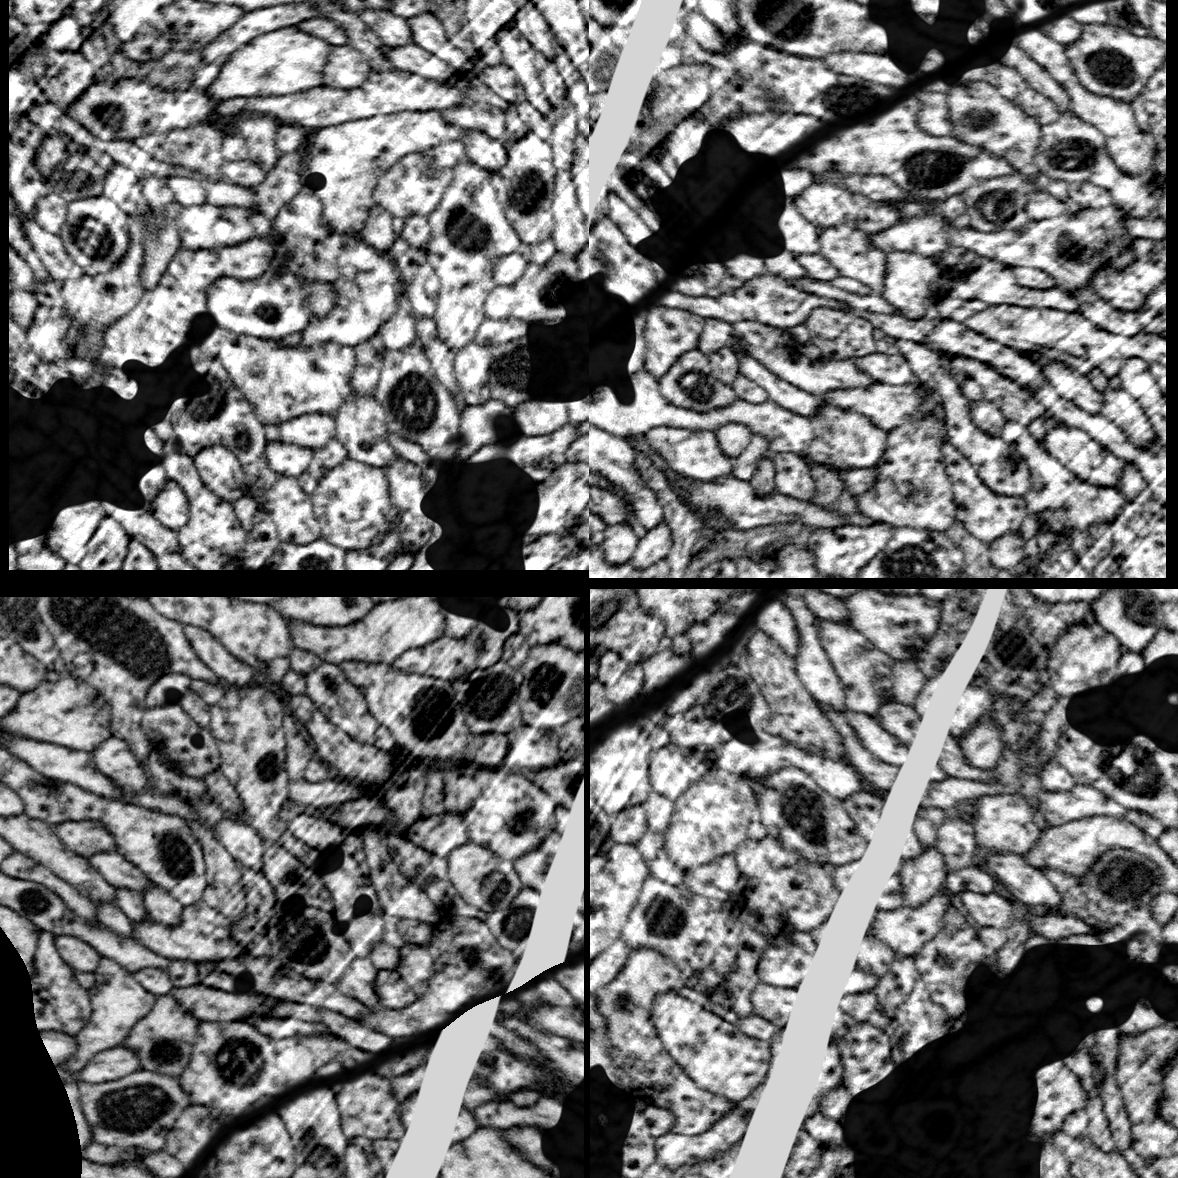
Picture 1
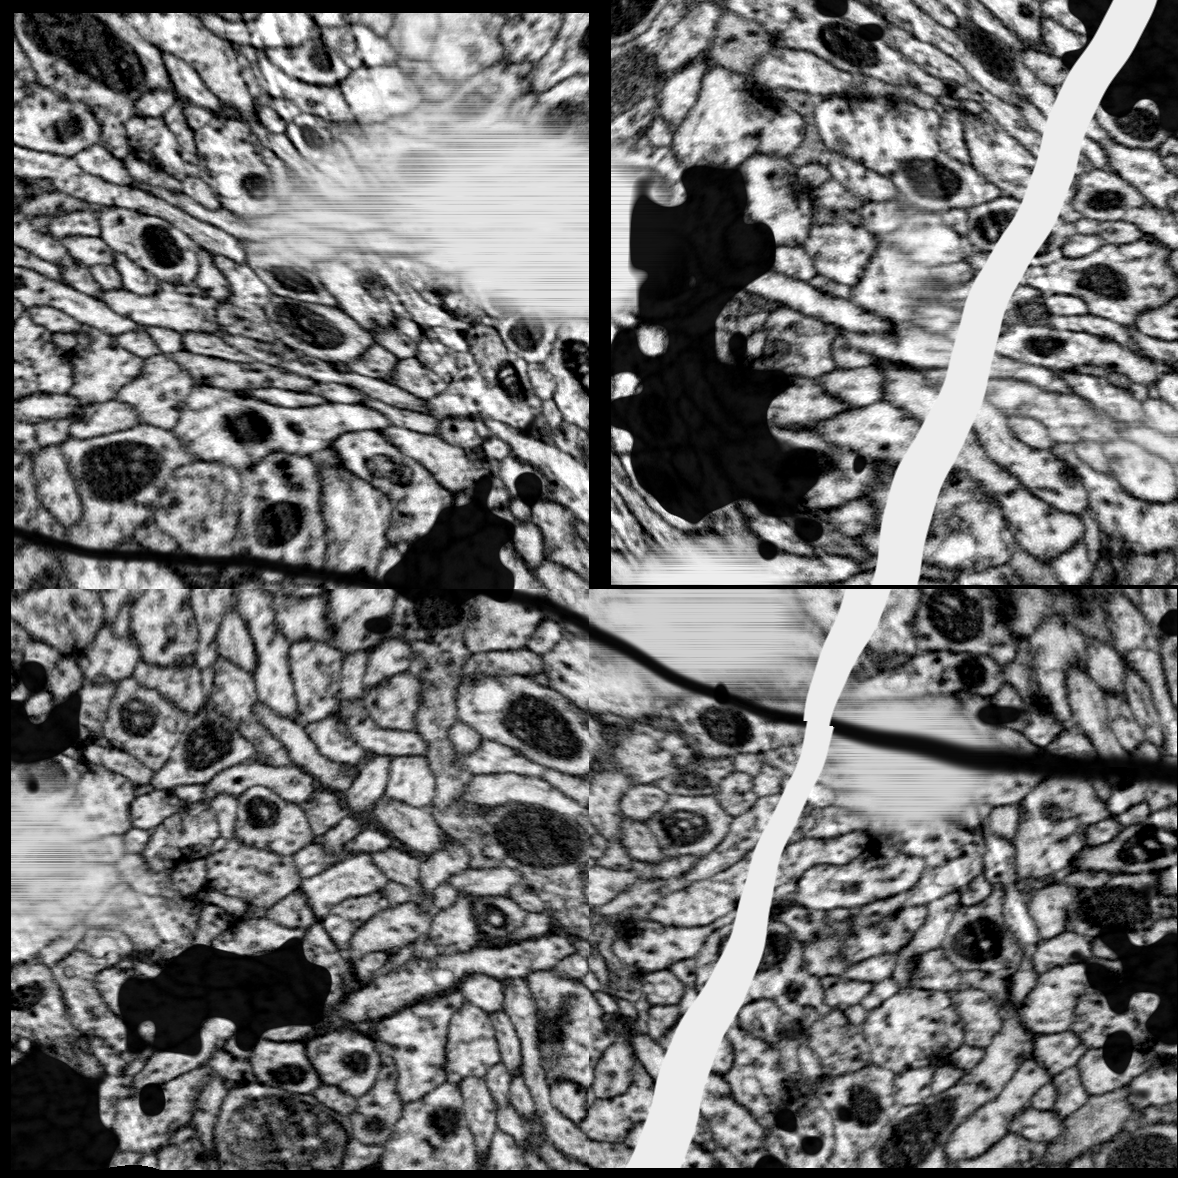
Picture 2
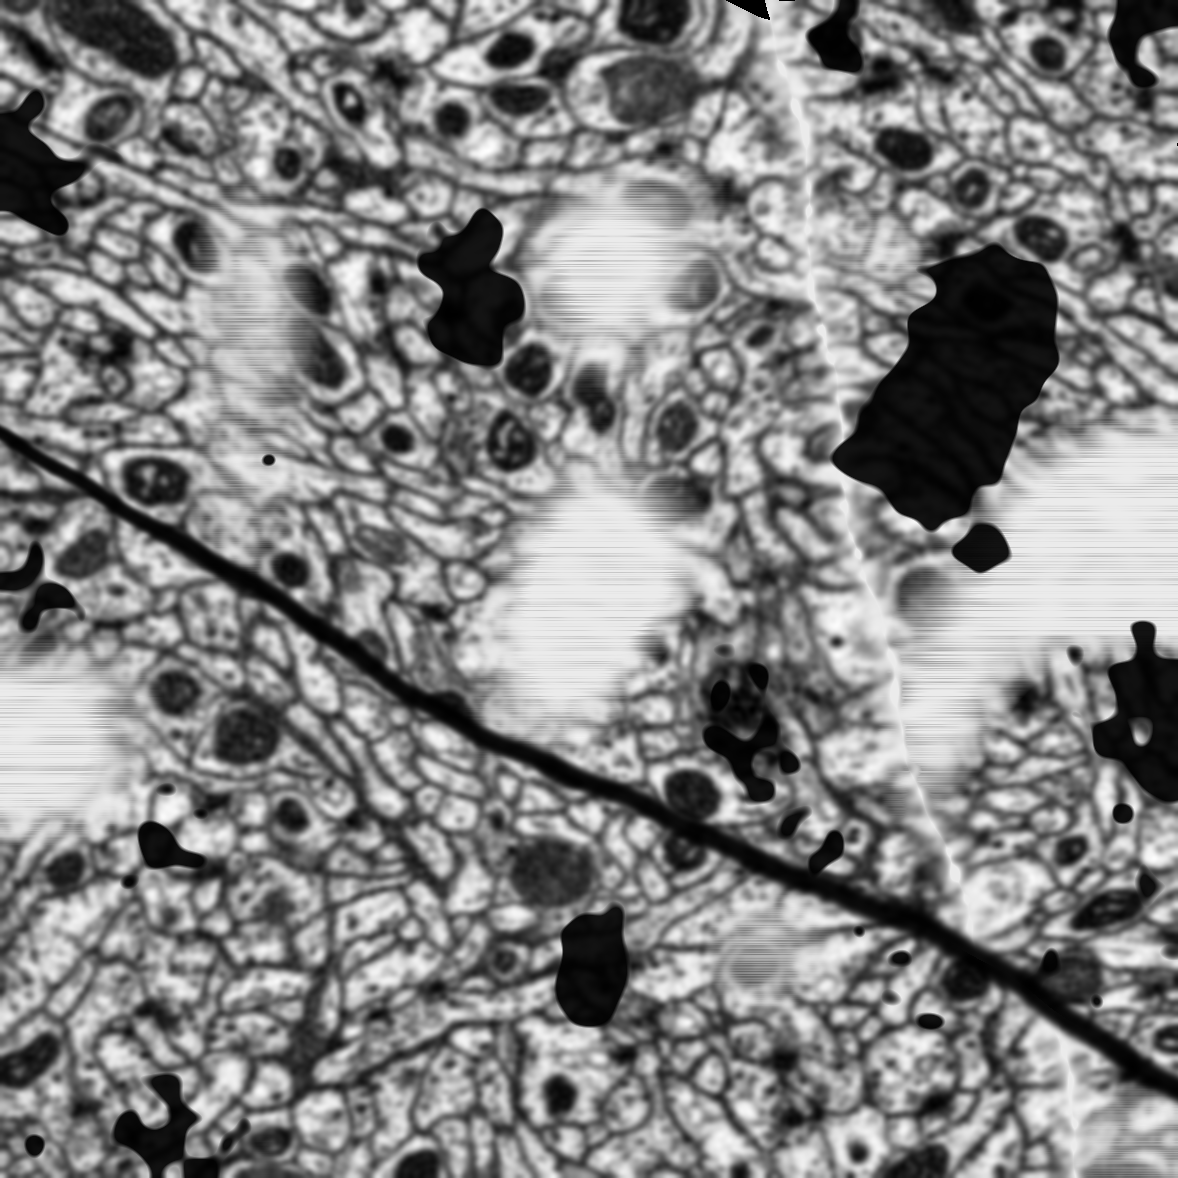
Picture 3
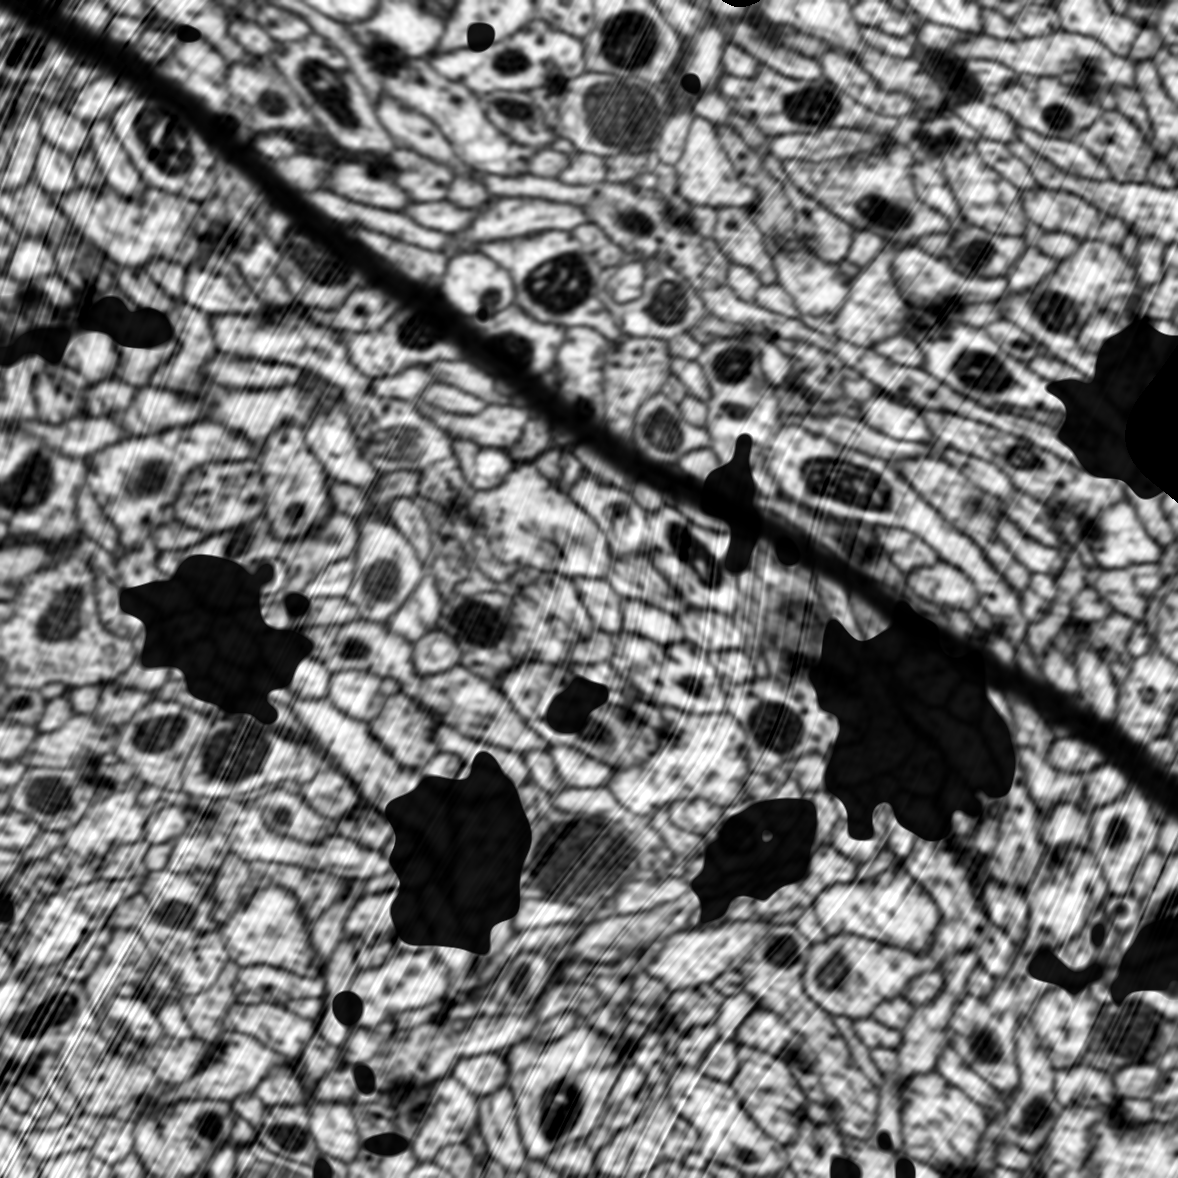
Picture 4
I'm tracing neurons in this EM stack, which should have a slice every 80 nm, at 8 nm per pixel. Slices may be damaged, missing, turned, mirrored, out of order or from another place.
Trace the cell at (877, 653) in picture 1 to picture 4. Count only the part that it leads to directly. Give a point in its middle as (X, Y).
(358, 693)

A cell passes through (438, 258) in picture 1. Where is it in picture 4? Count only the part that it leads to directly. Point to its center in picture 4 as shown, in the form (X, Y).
(1065, 890)

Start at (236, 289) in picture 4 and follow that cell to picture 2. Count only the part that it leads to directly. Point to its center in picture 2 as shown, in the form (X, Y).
(205, 344)

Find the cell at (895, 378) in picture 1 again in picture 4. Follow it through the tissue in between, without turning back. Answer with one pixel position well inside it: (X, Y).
(894, 419)

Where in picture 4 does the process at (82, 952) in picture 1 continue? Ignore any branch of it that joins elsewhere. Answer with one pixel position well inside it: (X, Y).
(32, 258)

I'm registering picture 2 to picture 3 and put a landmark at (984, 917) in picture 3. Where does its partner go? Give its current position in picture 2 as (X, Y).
(1045, 845)

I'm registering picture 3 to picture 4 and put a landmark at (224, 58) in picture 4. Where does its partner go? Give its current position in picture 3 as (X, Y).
(288, 101)

